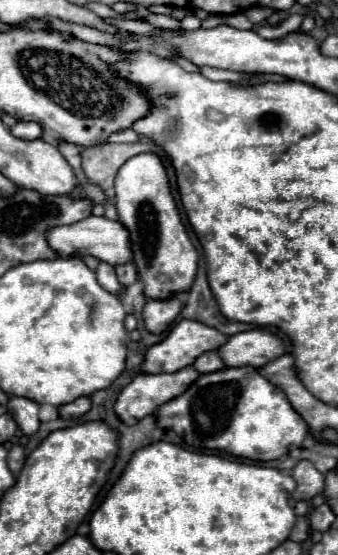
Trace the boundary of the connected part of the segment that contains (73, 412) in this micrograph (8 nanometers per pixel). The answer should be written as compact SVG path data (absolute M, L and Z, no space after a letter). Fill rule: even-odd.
M82 396L82 398L74 400L74 402L68 402L68 404L58 406L58 414L60 414L60 418L64 418L64 420L70 420L70 418L80 418L82 414L86 414L86 412L90 410L90 406L92 406L90 398Z

